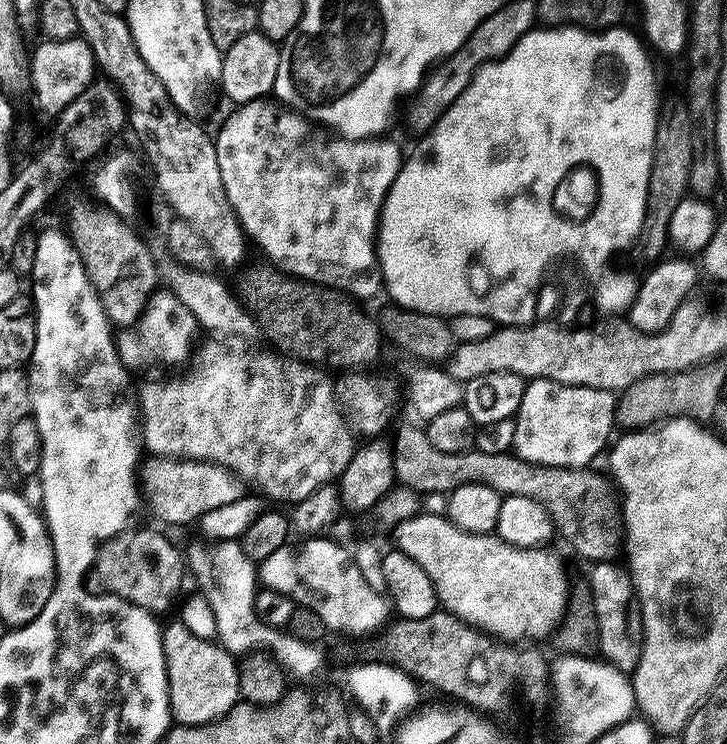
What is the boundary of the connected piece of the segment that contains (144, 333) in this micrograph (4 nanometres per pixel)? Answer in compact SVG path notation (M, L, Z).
M164 290L148 301L147 309L141 316L139 324L125 335L129 336L124 341L122 339L119 341L118 351L125 365L132 370L148 368L151 364L184 364L192 352L188 344L195 342L197 328L194 314L180 307L180 301L171 291Z

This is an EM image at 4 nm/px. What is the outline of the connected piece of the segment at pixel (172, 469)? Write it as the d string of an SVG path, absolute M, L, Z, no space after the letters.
M152 458L145 472L143 469L142 480L147 499L149 496L156 507L157 518L168 524L195 525L202 514L218 510L218 506L226 506L246 492L241 478L228 469L191 458Z

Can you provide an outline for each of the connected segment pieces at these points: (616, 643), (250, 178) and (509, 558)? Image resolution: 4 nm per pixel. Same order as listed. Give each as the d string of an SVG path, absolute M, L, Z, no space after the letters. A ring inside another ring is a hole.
M596 562L591 565L592 573L588 576L586 587L592 594L592 613L598 624L598 652L608 663L613 664L625 674L636 671L640 661L641 645L632 637L632 628L628 625L628 607L633 607L634 593L632 578L616 562Z
M253 102L237 107L235 111L236 113L221 126L220 133L215 133L214 139L218 170L222 170L226 194L245 233L251 239L253 236L257 246L273 260L269 261L289 277L299 278L301 281L311 282L349 297L357 296L360 300L368 300L376 291L381 291L382 273L378 263L378 248L344 250L346 246L350 246L344 238L346 228L330 228L328 192L330 184L336 182L336 160L338 164L340 160L344 162L344 146L324 142L329 133L295 110L271 112L264 102Z
M420 514L420 522L414 524L418 536L422 534L422 544L426 542L424 550L414 552L414 562L430 574L430 582L434 582L436 599L443 611L506 642L521 641L522 636L547 637L560 623L566 611L570 584L567 584L564 570L554 553L544 548L514 548L495 534L472 536L440 514Z

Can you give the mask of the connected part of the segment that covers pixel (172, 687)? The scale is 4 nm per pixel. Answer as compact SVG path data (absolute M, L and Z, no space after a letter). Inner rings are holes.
M179 622L163 629L164 665L168 671L168 701L172 706L172 715L177 725L213 724L221 720L240 700L240 668L235 664L233 653L227 652L215 639L198 638L190 634L186 626Z

